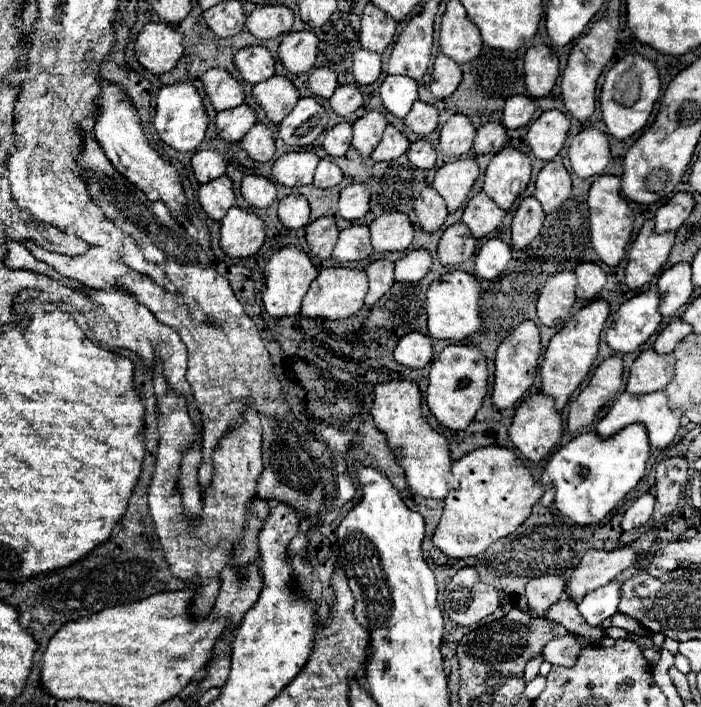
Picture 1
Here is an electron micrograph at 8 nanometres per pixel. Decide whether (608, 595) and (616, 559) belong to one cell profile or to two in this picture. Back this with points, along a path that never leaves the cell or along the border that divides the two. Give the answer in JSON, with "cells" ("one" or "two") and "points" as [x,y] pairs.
{"cells":"two","points":[[577,605],[581,603],[581,600],[589,592],[602,588],[615,579]]}

